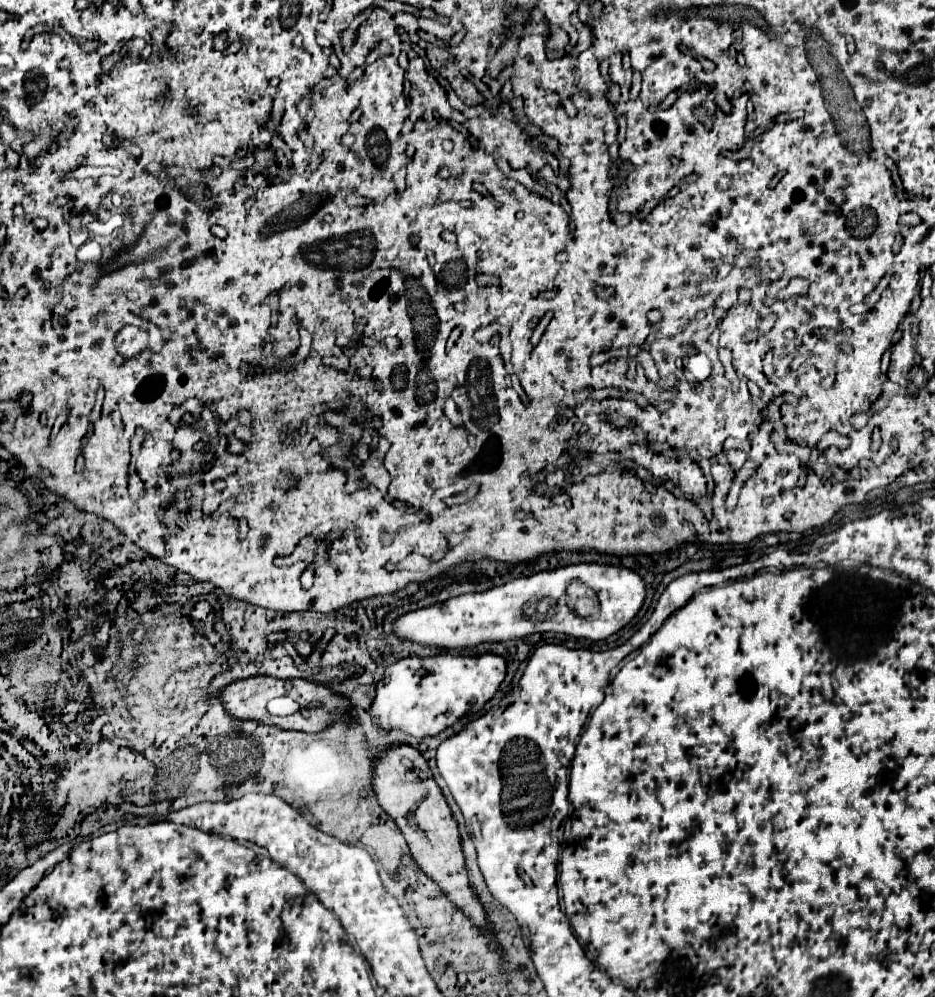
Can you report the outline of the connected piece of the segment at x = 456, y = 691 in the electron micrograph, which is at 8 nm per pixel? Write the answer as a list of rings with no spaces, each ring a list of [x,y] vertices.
[[[484,653],[480,657],[464,655],[434,655],[434,657],[406,657],[386,667],[384,677],[378,683],[372,715],[386,731],[404,729],[414,737],[438,735],[446,727],[454,725],[462,715],[480,711],[498,691],[506,677],[506,661],[496,653]]]

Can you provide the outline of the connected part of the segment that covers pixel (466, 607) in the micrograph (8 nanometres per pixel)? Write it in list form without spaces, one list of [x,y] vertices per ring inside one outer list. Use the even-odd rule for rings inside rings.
[[[580,563],[542,571],[532,577],[512,579],[482,593],[460,595],[444,603],[406,613],[398,621],[394,621],[394,633],[402,639],[410,639],[422,645],[436,645],[442,649],[466,649],[488,641],[508,641],[546,631],[600,641],[628,625],[644,605],[644,599],[646,583],[636,571],[618,565]],[[574,579],[586,583],[592,591],[596,591],[600,599],[598,619],[582,619],[576,613],[568,611],[566,587]]]

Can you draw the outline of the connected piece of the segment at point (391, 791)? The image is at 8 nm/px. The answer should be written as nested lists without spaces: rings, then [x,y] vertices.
[[[408,743],[388,745],[372,761],[372,787],[380,807],[396,821],[398,829],[402,831],[418,867],[424,869],[426,875],[432,875],[432,879],[444,889],[446,897],[452,903],[456,903],[460,911],[466,911],[466,915],[470,915],[470,919],[478,923],[478,927],[482,927],[486,935],[492,939],[492,929],[486,925],[488,919],[474,891],[470,891],[468,885],[458,825],[450,813],[450,807],[438,783],[432,777],[426,759],[418,753],[418,749],[410,747]]]

